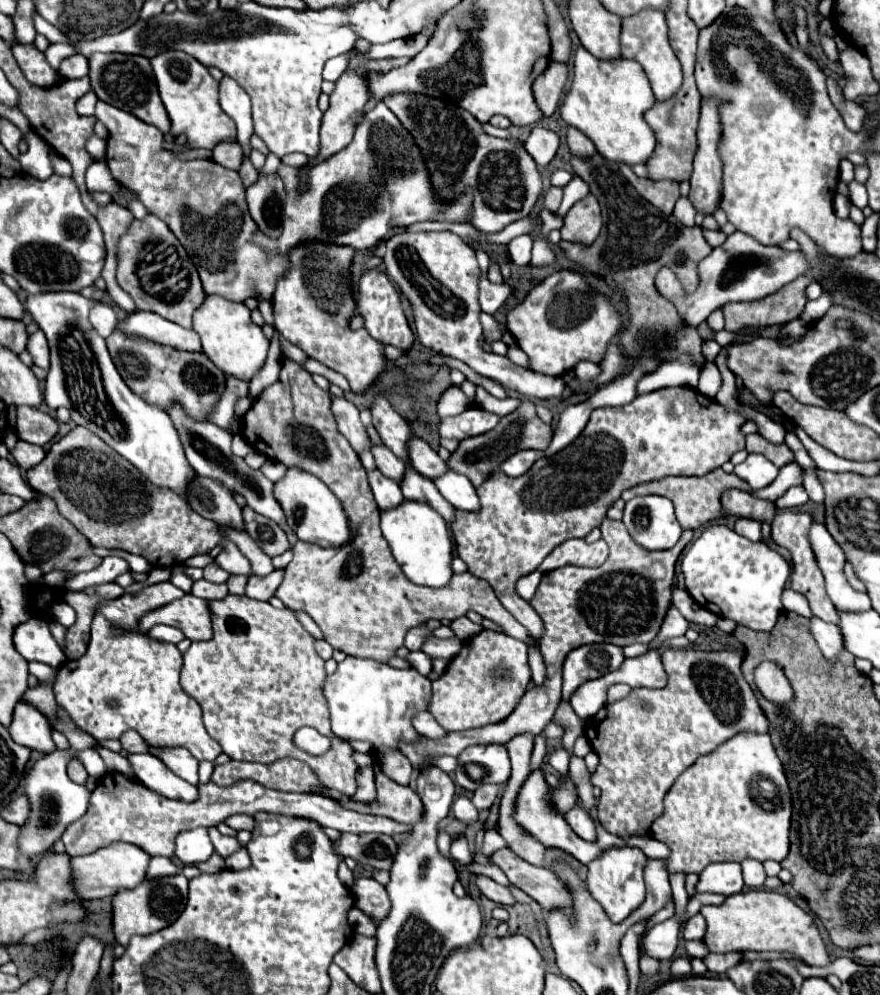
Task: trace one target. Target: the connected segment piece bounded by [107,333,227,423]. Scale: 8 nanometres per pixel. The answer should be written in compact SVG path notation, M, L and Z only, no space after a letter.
M111 333L107 337L107 347L117 371L133 393L143 397L149 405L165 411L177 401L193 421L209 421L209 415L217 407L227 387L227 375L219 367L215 367L215 363L203 351L177 351L173 347L155 345L151 341L123 337L121 333Z

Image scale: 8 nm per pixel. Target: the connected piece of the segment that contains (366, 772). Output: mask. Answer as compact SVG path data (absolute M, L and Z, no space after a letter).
M359 767L357 770L357 793L353 797L349 797L351 801L357 803L373 803L377 797L375 791L375 779L373 779L373 767Z

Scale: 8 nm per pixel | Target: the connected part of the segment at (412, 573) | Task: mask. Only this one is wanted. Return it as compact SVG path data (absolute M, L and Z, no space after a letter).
M405 501L391 511L381 511L381 531L387 543L391 545L393 557L413 583L437 589L447 587L451 583L453 541L447 523L429 505L417 501Z

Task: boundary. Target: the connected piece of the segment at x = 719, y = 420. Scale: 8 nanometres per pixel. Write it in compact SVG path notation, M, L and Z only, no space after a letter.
M665 387L651 393L643 393L625 407L595 409L587 427L575 439L575 445L571 443L567 449L555 453L555 457L539 457L523 477L511 479L505 477L501 469L497 469L497 473L477 489L481 499L479 513L457 511L457 517L451 523L457 555L467 563L469 571L475 577L481 577L491 583L503 607L531 633L531 639L535 643L529 645L529 667L531 681L535 685L541 685L545 681L545 661L539 651L539 641L543 637L543 621L529 605L529 601L517 595L515 583L521 577L537 571L539 563L559 543L569 537L585 537L593 527L599 527L605 519L607 509L619 499L625 489L669 475L705 475L721 467L725 461L731 459L733 453L745 447L745 437L739 431L743 423L745 417L741 413L721 407L717 401L701 395L693 387Z

